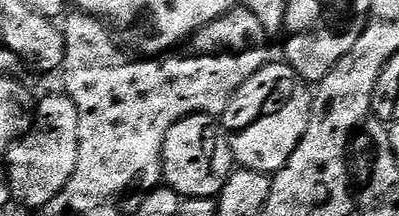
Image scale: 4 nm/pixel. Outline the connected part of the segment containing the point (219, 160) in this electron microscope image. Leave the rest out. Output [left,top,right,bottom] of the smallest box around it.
[164,115,236,199]

